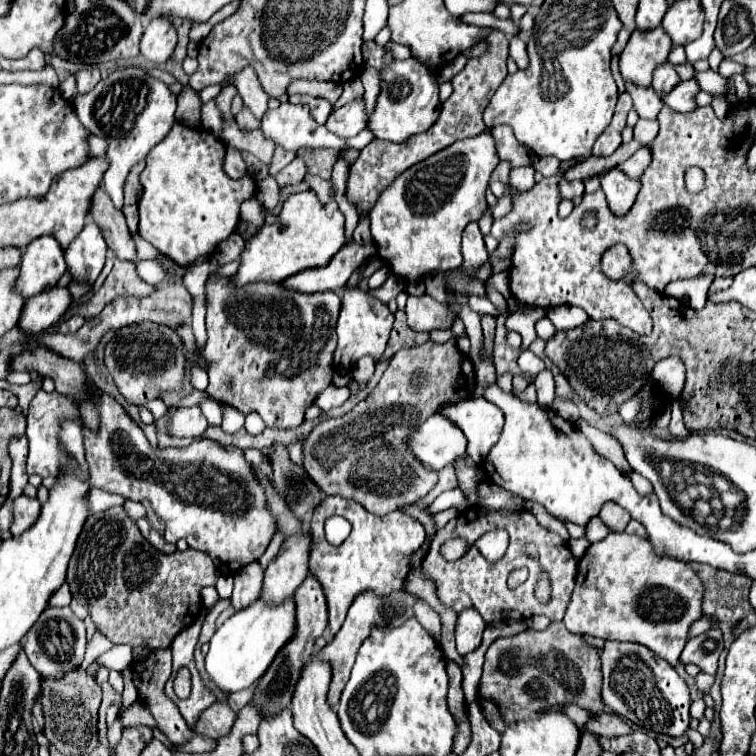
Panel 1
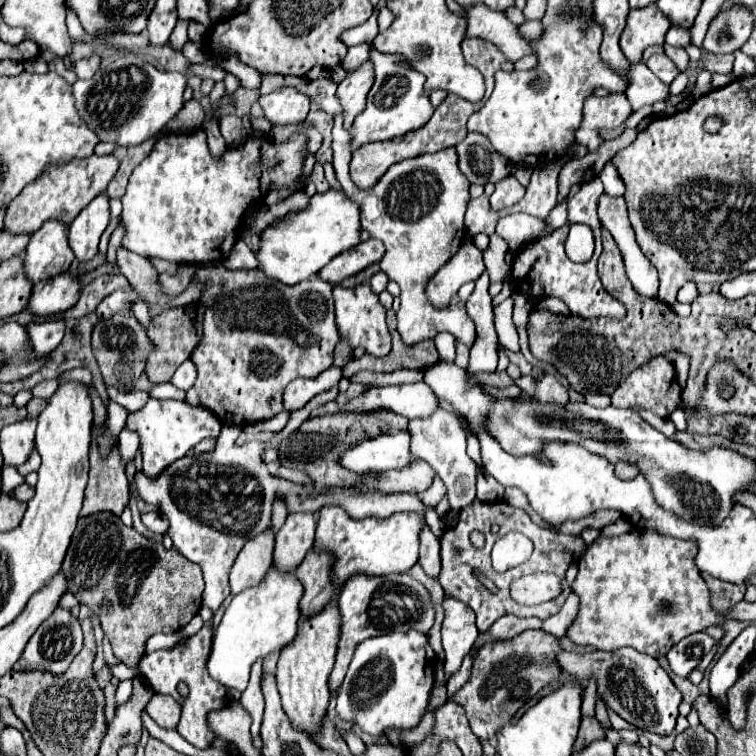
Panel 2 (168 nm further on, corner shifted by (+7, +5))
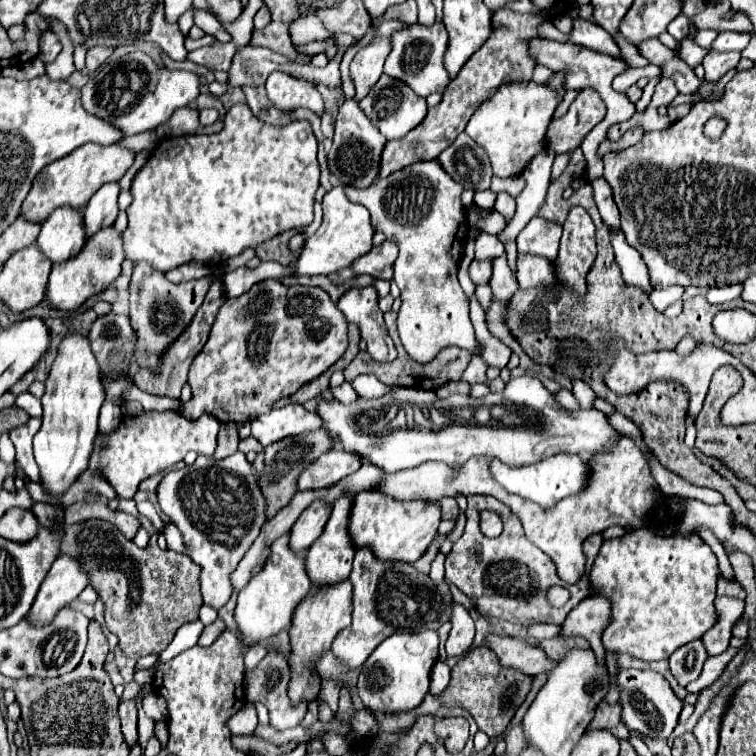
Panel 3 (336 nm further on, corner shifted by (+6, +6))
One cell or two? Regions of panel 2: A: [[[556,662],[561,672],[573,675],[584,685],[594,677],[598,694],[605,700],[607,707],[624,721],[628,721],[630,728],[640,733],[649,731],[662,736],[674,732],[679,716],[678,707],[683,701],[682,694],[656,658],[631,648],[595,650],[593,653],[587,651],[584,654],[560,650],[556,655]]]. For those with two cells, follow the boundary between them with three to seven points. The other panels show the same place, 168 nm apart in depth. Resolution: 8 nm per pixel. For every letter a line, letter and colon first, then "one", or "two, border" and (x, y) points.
A: one

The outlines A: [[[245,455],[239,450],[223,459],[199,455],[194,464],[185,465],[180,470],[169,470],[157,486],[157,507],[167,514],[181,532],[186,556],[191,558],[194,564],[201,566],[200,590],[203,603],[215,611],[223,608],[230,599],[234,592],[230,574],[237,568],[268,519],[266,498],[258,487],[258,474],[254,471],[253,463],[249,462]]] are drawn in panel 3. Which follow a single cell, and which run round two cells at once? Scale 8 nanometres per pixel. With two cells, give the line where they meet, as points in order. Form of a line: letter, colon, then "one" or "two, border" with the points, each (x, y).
A: one

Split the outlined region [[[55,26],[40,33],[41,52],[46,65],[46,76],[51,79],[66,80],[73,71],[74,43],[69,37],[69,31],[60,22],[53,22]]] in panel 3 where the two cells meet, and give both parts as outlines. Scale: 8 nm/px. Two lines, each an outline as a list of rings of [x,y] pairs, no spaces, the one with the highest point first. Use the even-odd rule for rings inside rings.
[[[53,22],[55,26],[51,30],[59,38],[62,44],[60,56],[55,61],[46,65],[46,76],[51,79],[66,80],[73,71],[75,71],[74,63],[74,43],[69,37],[69,31],[60,22]]]
[[[51,29],[41,32],[40,36],[41,44],[39,44],[39,48],[43,52],[44,64],[48,65],[48,63],[55,61],[60,56],[62,44]]]

